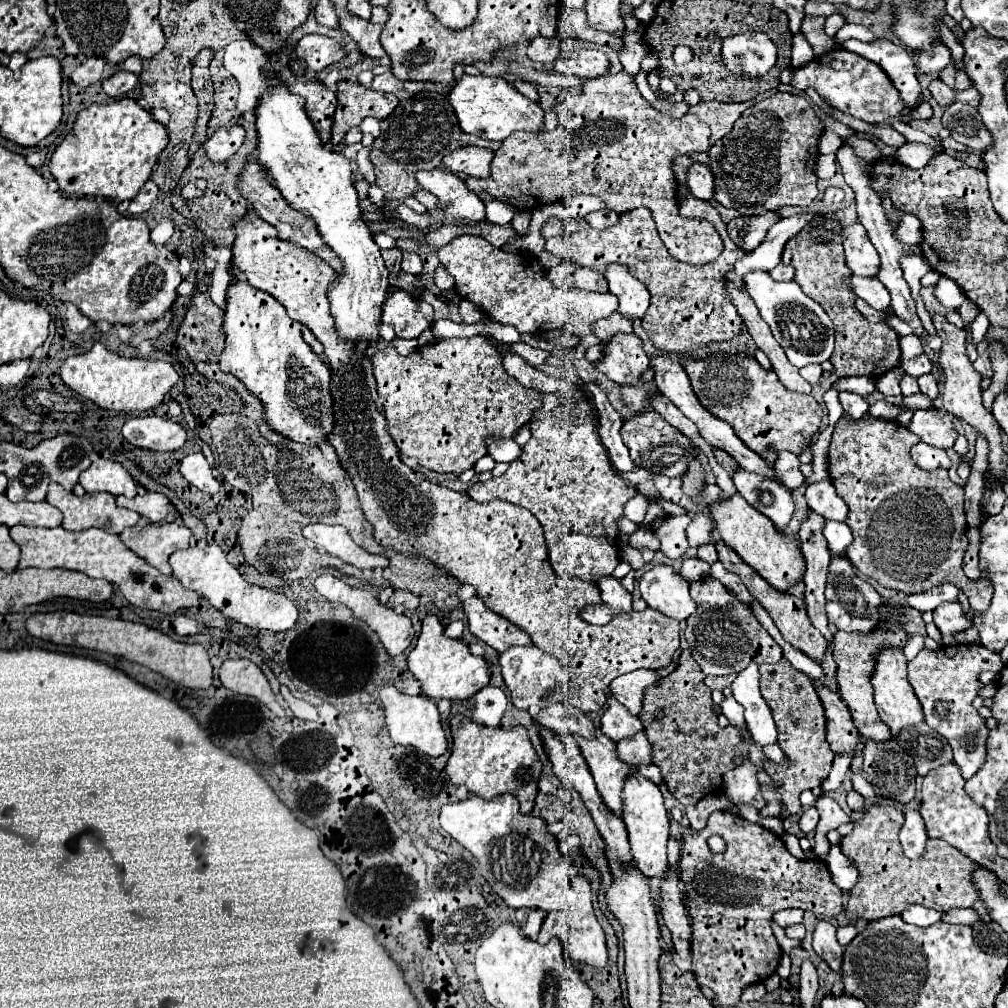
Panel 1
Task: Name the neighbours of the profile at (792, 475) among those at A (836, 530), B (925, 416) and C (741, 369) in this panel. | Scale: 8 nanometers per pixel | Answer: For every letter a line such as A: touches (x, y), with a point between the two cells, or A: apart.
A: apart
B: apart
C: touches (782, 451)

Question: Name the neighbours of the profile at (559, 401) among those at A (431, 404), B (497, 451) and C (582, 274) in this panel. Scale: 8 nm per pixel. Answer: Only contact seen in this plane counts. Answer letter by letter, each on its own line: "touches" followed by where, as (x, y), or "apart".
A: touches (535, 409)
B: touches (517, 457)
C: apart

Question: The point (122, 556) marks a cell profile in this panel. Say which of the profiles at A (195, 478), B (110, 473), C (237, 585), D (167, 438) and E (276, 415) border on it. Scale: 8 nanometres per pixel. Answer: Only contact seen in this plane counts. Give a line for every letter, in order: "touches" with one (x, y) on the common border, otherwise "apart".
A: apart
B: apart
C: touches (185, 587)
D: apart
E: apart

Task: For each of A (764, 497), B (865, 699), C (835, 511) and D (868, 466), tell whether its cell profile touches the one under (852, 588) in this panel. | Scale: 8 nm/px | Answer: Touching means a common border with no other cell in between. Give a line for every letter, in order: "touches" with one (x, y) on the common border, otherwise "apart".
A: apart
B: touches (873, 630)
C: apart
D: touches (850, 562)

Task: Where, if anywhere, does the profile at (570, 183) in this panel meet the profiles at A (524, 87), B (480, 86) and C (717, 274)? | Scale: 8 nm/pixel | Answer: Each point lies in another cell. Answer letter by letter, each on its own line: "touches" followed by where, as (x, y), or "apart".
A: apart
B: touches (523, 131)
C: touches (682, 216)

